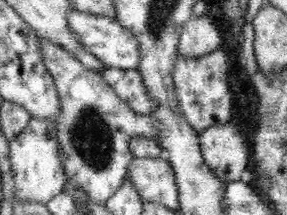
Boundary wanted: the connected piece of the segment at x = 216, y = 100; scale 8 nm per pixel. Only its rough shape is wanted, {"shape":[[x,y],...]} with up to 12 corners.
{"shape":[[219,48],[178,55],[178,112],[201,134],[232,119],[228,59]]}

